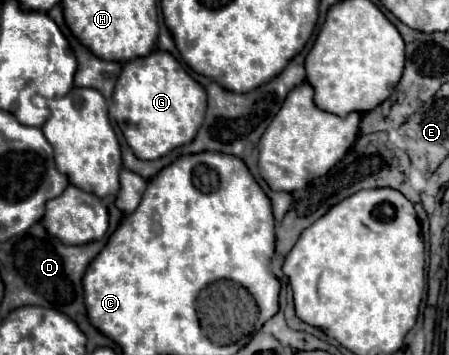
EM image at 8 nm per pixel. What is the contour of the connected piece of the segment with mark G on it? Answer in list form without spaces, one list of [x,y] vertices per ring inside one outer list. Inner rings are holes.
[[[152,51],[146,57],[124,63],[114,89],[114,119],[138,159],[158,159],[176,147],[188,145],[206,111],[206,91],[166,51]]]

